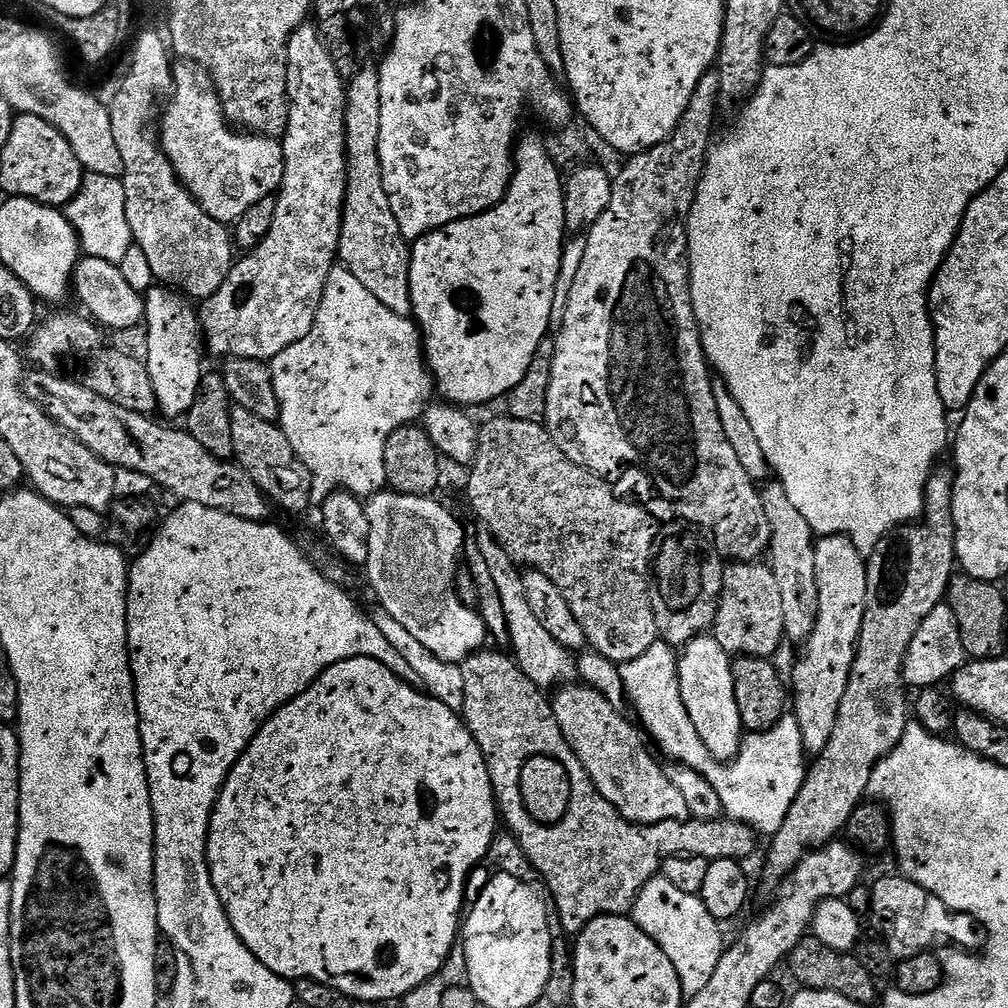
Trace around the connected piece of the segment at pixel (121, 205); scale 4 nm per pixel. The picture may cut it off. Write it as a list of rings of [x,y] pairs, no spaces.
[[[85,175],[80,192],[62,209],[64,217],[74,226],[84,256],[102,258],[102,262],[120,265],[126,250],[134,243],[130,222],[126,222],[126,190],[118,176]]]

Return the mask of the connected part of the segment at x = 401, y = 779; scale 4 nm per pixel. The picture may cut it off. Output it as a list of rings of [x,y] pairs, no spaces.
[[[359,656],[342,662],[334,662],[334,666],[327,668],[306,691],[295,696],[289,704],[281,706],[260,727],[258,734],[252,739],[248,749],[238,758],[238,762],[232,767],[226,782],[222,786],[220,797],[216,800],[216,808],[212,812],[212,821],[208,827],[208,873],[218,898],[224,903],[224,913],[228,915],[228,920],[234,926],[238,938],[248,947],[250,954],[254,954],[254,958],[258,958],[258,962],[262,962],[262,966],[266,966],[266,970],[278,974],[282,979],[289,982],[295,982],[300,979],[314,979],[318,983],[324,983],[332,988],[341,997],[353,1002],[386,1002],[386,1000],[396,999],[396,1001],[399,1001],[408,992],[412,992],[416,987],[422,986],[422,982],[426,982],[448,961],[448,956],[457,943],[458,933],[462,928],[462,913],[466,908],[466,900],[464,904],[464,883],[467,882],[468,875],[472,872],[472,867],[479,860],[483,861],[487,857],[492,840],[498,835],[496,820],[498,824],[496,795],[492,789],[488,767],[478,742],[472,737],[472,731],[464,723],[463,719],[453,709],[442,706],[442,702],[438,702],[434,697],[425,694],[421,689],[412,688],[402,678],[398,678],[393,674],[382,662],[378,662],[369,656]]]

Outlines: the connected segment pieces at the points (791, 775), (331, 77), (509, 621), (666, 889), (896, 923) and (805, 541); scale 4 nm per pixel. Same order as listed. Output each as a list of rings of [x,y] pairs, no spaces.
[[[657,638],[646,654],[619,665],[619,670],[627,703],[632,703],[640,715],[643,731],[650,740],[652,735],[651,743],[656,743],[672,762],[706,778],[722,798],[725,817],[749,824],[761,837],[771,838],[782,826],[786,810],[790,810],[806,775],[806,753],[795,715],[784,715],[769,732],[745,735],[740,753],[731,762],[721,762],[702,746],[702,738],[698,738],[698,730],[694,730],[694,722],[690,722],[690,714],[684,709],[677,649]]]
[[[305,22],[294,30],[294,34],[288,43],[288,131],[282,137],[284,145],[284,183],[280,185],[280,191],[275,197],[276,209],[274,210],[274,222],[270,222],[270,234],[262,238],[257,248],[251,249],[247,254],[235,261],[226,274],[226,282],[222,282],[220,289],[199,305],[200,331],[203,343],[209,350],[221,358],[232,357],[234,359],[261,360],[271,362],[275,356],[282,354],[286,346],[294,346],[306,334],[310,334],[310,326],[314,326],[314,318],[318,314],[318,306],[322,302],[322,294],[326,290],[326,278],[330,278],[333,268],[338,264],[340,250],[340,227],[344,221],[344,195],[348,189],[348,155],[346,154],[346,126],[344,125],[344,105],[346,103],[346,80],[342,75],[337,61],[331,51],[326,47],[315,23]]]
[[[484,530],[481,533],[476,536],[478,550],[482,550],[482,558],[486,558],[486,566],[490,566],[490,574],[494,582],[498,582],[498,594],[506,610],[506,626],[509,645],[513,648],[511,649],[513,659],[523,673],[539,688],[552,690],[573,683],[578,676],[575,657],[543,629],[542,622],[538,622],[538,618],[534,618],[534,610],[530,610],[530,602],[526,602],[522,590],[521,569],[512,561],[510,554],[506,554],[504,547],[492,537],[491,532]]]
[[[662,874],[652,877],[632,901],[630,918],[670,958],[680,979],[685,997],[691,998],[710,982],[726,947],[726,939],[720,933],[721,921],[706,910],[706,906],[694,894],[682,894]]]
[[[893,874],[882,877],[877,884],[873,883],[871,889],[870,921],[872,920],[873,926],[881,932],[876,931],[897,961],[935,949],[935,944],[940,943],[965,950],[976,950],[981,947],[982,929],[973,916],[968,916],[964,912],[953,912],[945,906],[942,898],[930,894],[930,890],[918,886],[914,881]]]
[[[779,482],[763,485],[760,501],[766,510],[766,522],[770,522],[770,542],[766,553],[778,590],[782,590],[782,618],[784,635],[789,641],[807,641],[816,621],[816,575],[814,574],[814,550],[817,535],[810,530],[810,522],[790,503],[786,490]]]

